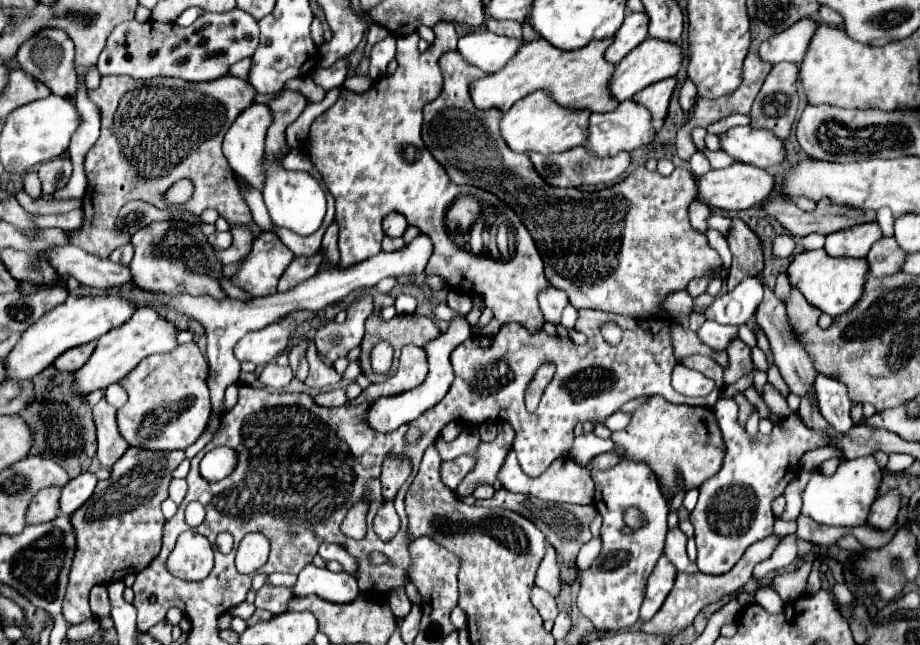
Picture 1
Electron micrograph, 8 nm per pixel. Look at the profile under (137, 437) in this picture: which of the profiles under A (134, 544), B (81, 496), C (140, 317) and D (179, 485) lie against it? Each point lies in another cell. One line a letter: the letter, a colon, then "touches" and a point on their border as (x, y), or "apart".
A: touches (155, 451)
B: apart
C: touches (147, 356)
D: apart

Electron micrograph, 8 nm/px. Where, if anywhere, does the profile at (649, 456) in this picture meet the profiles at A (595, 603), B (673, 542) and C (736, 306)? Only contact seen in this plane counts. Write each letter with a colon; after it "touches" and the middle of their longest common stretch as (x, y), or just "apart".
A: touches (644, 462)
B: apart
C: apart

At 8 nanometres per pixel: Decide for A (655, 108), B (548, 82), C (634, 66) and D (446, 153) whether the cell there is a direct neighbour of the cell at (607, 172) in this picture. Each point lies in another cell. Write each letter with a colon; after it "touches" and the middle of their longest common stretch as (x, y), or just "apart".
A: apart
B: apart
C: apart
D: touches (547, 182)

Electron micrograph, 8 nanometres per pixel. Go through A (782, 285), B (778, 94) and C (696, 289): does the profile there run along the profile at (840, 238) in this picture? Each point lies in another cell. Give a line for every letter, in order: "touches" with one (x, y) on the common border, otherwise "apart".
A: apart
B: apart
C: apart

